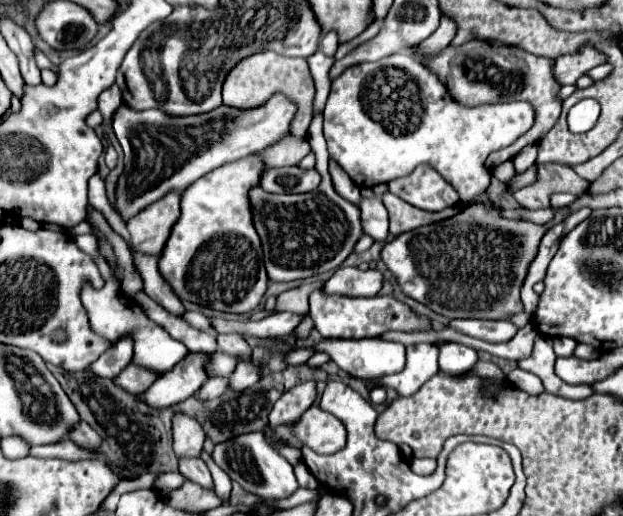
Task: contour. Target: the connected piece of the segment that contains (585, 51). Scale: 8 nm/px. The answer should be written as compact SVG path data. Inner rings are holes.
M585 43L573 55L561 55L555 61L555 77L561 85L573 85L581 75L591 71L593 67L605 63L605 53L597 51L593 45Z

